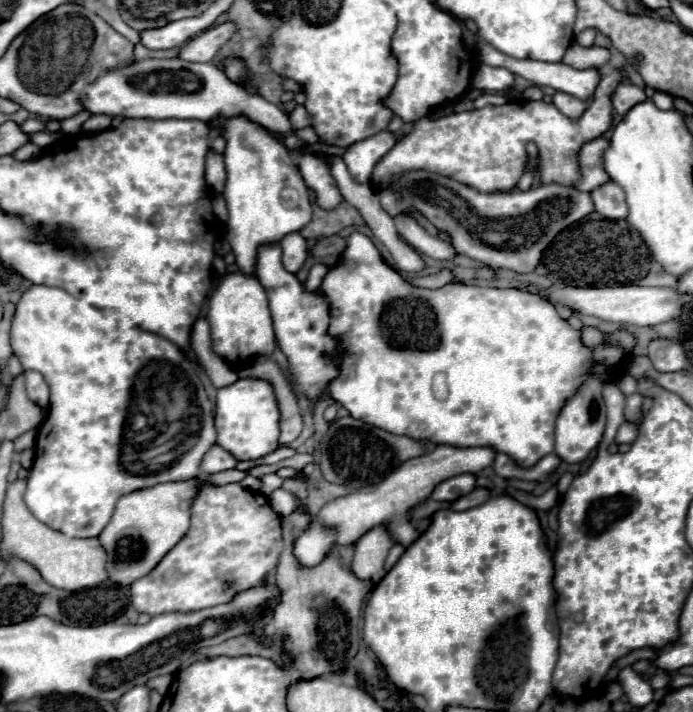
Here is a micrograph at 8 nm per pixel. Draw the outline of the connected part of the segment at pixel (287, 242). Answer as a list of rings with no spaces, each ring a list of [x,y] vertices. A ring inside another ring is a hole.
[[[292,232],[288,236],[284,236],[284,240],[280,240],[280,246],[282,246],[282,264],[288,272],[298,272],[300,266],[304,264],[306,256],[308,256],[308,246],[306,246],[306,240],[298,234],[298,232]]]

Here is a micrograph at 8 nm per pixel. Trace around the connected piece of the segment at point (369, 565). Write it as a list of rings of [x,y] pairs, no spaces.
[[[384,524],[368,530],[356,542],[352,572],[362,580],[378,582],[386,574],[384,560],[394,544],[396,540],[392,540],[392,534],[388,532],[388,528],[384,528]]]

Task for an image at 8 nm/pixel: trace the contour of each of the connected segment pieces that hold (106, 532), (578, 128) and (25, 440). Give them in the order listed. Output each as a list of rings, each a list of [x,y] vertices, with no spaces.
[[[198,478],[186,482],[156,484],[152,488],[142,488],[122,496],[116,504],[114,516],[102,530],[98,540],[108,554],[108,578],[120,584],[132,584],[134,580],[146,576],[160,558],[186,534],[190,526],[190,504],[196,496]]]
[[[610,70],[602,76],[602,82],[590,100],[586,112],[580,120],[566,118],[554,104],[546,102],[508,102],[502,106],[484,106],[472,112],[450,114],[444,118],[422,118],[414,122],[410,134],[402,136],[394,148],[376,164],[372,174],[374,188],[386,188],[394,176],[406,170],[430,170],[442,176],[450,176],[478,192],[498,192],[510,190],[518,184],[524,162],[526,162],[526,142],[536,142],[540,150],[542,182],[558,182],[572,186],[578,180],[578,150],[588,140],[602,136],[612,124],[612,102],[610,94],[622,74]]]
[[[26,432],[14,440],[14,450],[22,452],[24,448],[34,448],[34,432]]]

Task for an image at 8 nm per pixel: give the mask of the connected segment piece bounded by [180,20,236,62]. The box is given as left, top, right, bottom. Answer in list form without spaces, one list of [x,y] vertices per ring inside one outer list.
[[[222,22],[204,30],[202,34],[188,40],[180,52],[182,60],[188,62],[212,62],[216,52],[236,34],[236,24]]]

